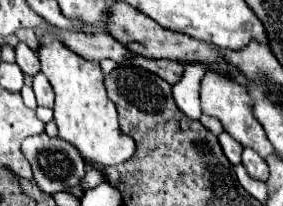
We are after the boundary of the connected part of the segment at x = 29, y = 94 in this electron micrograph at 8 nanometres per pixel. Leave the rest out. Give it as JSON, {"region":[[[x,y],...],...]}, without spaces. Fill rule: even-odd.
{"region":[[[25,76],[25,86],[23,86],[23,90],[21,90],[21,96],[23,96],[23,102],[31,108],[31,110],[35,110],[37,108],[37,102],[35,102],[35,94],[33,94],[33,88],[31,88],[31,76]]]}

